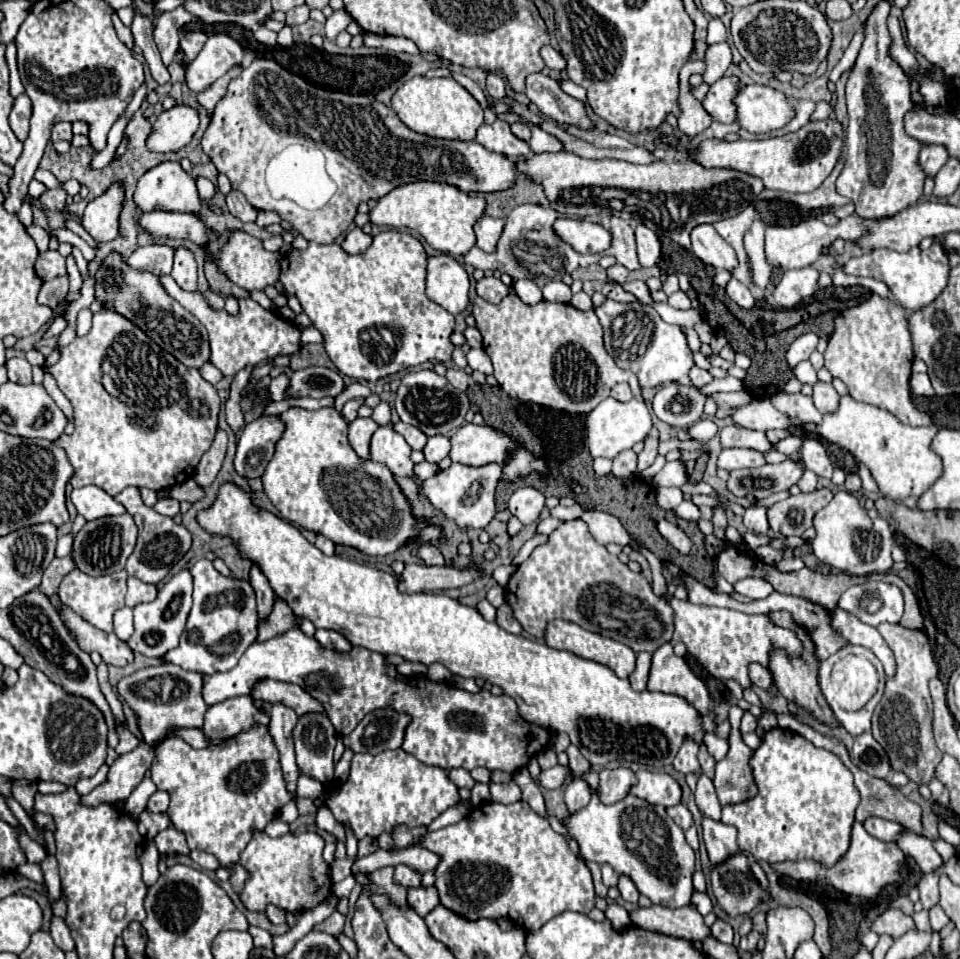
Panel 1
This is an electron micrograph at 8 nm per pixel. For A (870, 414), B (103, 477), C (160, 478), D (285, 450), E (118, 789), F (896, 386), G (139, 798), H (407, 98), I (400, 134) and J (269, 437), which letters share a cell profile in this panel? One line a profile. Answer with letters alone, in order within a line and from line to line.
A
B C
D
E
F
G
H
I
J

